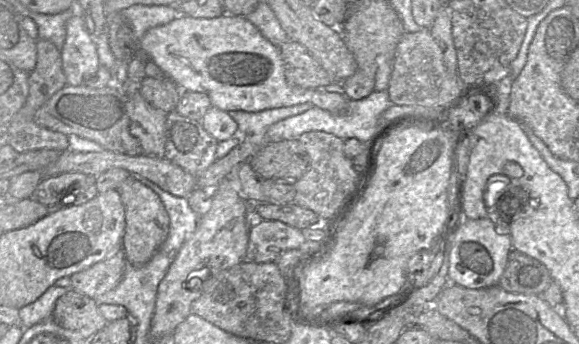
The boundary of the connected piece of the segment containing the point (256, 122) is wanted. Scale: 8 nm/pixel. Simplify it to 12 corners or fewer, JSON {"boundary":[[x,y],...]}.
{"boundary":[[312,103],[229,111],[242,135],[264,134],[272,124],[301,114]]}

